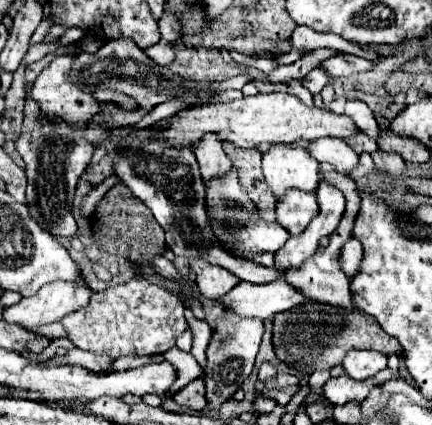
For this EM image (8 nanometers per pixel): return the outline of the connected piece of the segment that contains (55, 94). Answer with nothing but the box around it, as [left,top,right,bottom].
[31,55,99,125]

